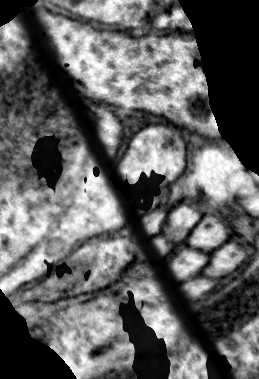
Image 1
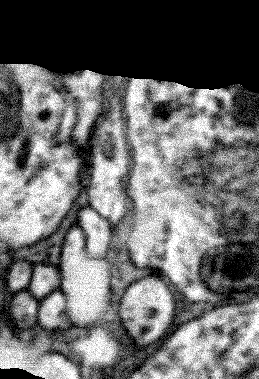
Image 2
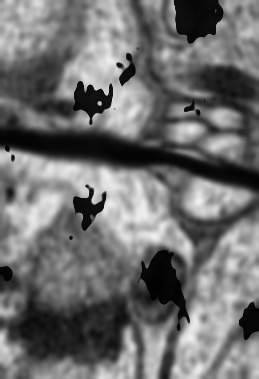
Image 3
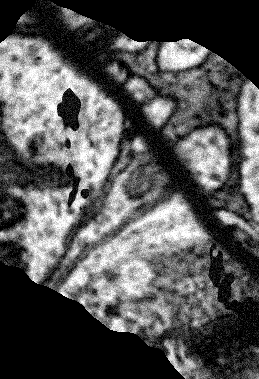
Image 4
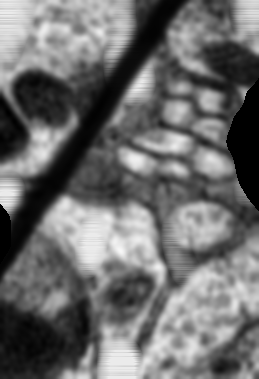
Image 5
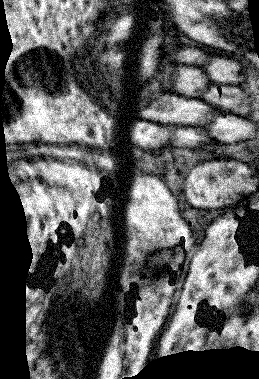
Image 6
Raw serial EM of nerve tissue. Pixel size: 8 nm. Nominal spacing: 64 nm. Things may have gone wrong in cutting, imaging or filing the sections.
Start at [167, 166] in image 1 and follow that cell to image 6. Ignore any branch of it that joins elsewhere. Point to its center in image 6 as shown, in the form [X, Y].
[214, 185]

